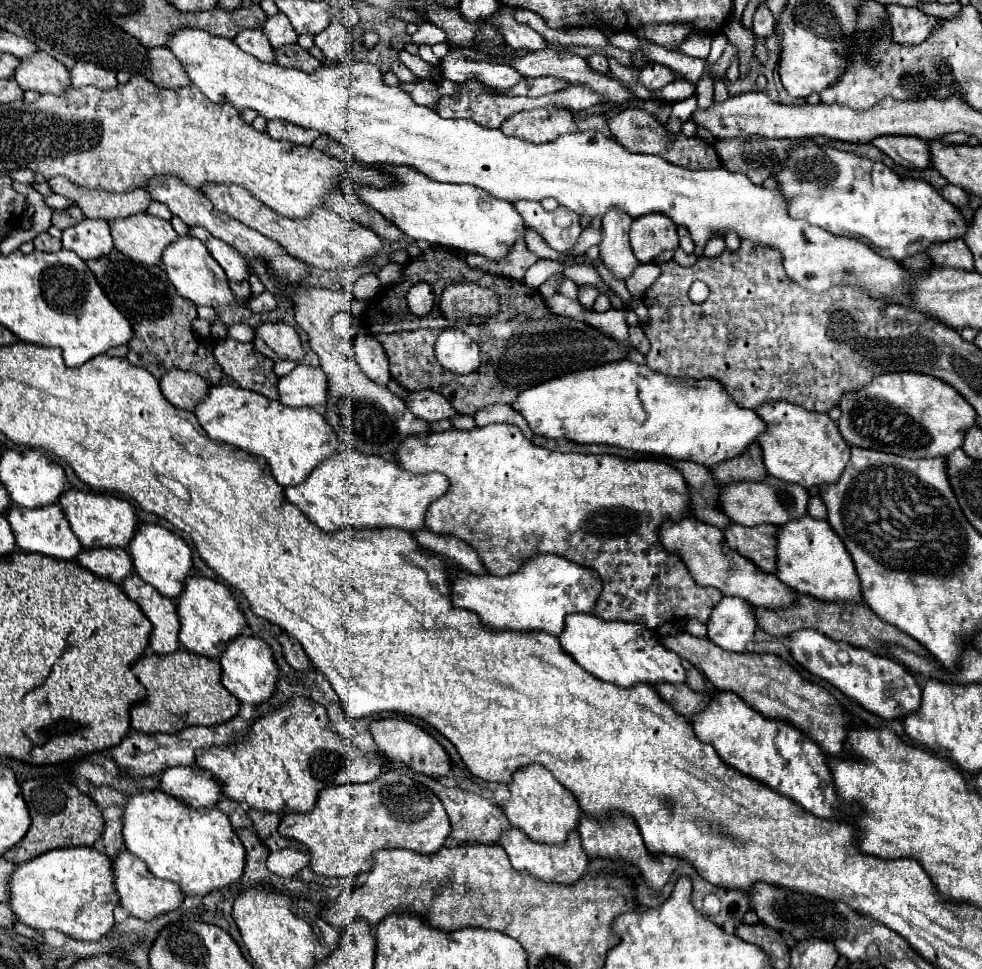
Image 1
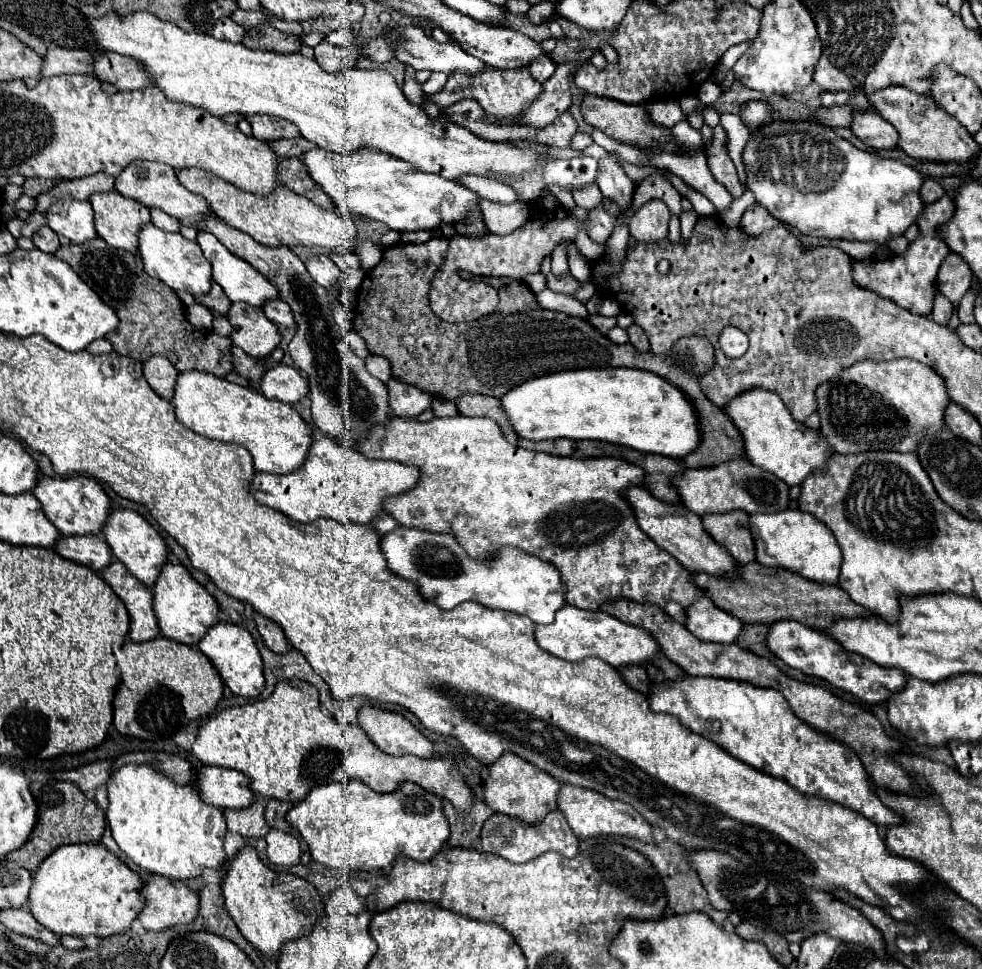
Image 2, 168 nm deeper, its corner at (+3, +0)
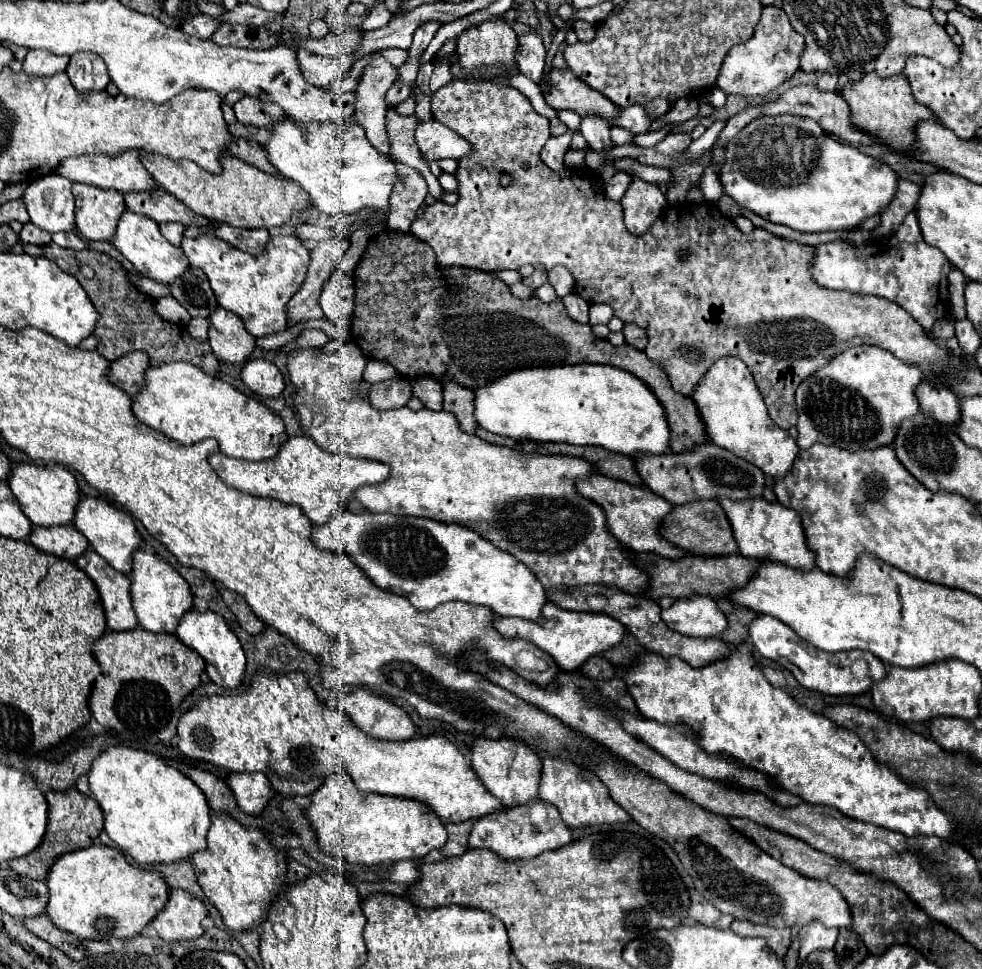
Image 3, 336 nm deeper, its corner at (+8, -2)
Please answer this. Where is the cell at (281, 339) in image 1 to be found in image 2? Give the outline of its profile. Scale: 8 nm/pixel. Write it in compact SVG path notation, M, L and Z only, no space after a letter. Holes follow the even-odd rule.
M235 302L231 304L227 318L233 326L229 338L251 358L265 358L281 342L277 326L271 320L267 320L263 310L257 306Z

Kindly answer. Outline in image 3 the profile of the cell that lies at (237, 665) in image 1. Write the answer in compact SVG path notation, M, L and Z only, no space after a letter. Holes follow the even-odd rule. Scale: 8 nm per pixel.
M190 610L178 624L176 636L192 650L196 650L204 660L206 660L206 674L210 676L210 680L222 688L230 688L236 690L246 674L246 656L244 656L244 648L240 644L240 640L236 638L236 634L228 628L226 620L220 614L214 612L198 612L198 610Z

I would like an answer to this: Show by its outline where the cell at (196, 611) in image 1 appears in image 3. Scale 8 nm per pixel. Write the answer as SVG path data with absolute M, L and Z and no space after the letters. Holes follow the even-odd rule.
M138 550L134 554L134 568L130 574L130 594L132 594L132 606L136 610L140 626L144 626L148 632L156 634L174 634L180 618L184 612L190 612L194 608L192 592L188 582L160 556L148 554L144 550Z

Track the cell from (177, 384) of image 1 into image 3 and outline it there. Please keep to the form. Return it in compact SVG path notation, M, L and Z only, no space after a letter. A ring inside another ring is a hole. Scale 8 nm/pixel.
M130 352L110 366L110 380L124 388L130 396L138 396L144 388L144 376L150 366L150 358L144 352Z

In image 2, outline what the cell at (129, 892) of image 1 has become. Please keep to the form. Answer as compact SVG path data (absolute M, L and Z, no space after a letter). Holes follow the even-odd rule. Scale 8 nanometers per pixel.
M149 876L141 888L145 908L139 922L153 932L163 932L173 926L191 924L199 914L199 896L181 880L165 876Z

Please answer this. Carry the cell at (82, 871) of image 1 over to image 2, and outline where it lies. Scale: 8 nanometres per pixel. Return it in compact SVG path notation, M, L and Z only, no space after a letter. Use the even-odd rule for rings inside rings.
M101 842L97 844L65 844L33 872L33 888L29 894L29 908L33 916L51 932L63 936L113 936L131 928L145 898L141 898L143 878L131 870L123 860L109 852Z

